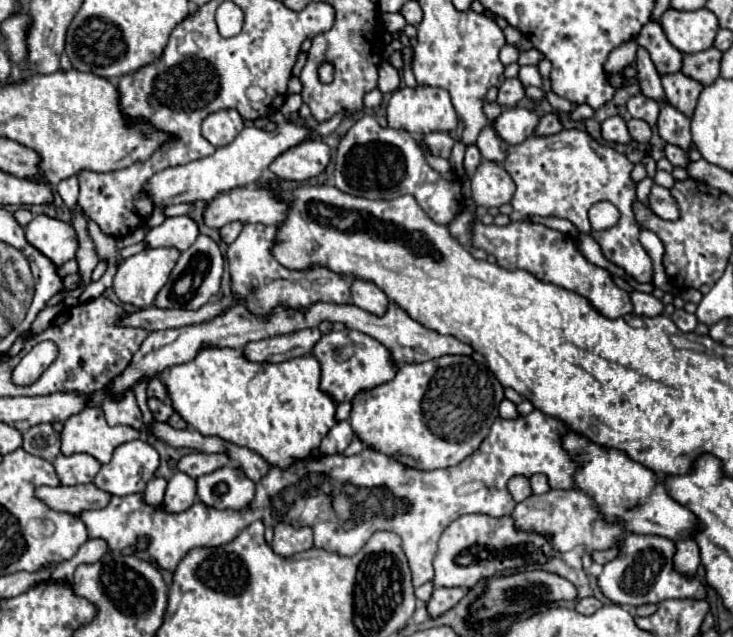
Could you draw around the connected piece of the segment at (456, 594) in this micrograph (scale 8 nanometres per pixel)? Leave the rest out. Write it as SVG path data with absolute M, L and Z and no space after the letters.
M437 588L431 596L431 600L427 602L427 612L429 616L437 618L441 614L445 614L447 610L451 610L463 596L467 594L465 588Z

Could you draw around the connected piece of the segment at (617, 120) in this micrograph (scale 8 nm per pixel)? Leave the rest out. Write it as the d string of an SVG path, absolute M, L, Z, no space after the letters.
M621 116L607 118L601 124L601 132L603 132L603 138L609 140L609 142L619 142L619 144L629 144L631 142L627 124L625 124L625 120Z

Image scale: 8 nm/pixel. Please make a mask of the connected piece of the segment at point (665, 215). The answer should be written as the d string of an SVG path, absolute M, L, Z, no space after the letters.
M653 184L647 202L649 202L649 208L657 216L661 216L663 220L677 220L679 218L679 208L677 208L675 198L669 194L667 188L663 188L659 184Z

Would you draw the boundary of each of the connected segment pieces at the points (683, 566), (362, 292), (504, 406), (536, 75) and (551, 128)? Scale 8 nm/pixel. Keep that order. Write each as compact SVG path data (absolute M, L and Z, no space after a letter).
M685 538L677 540L677 554L675 554L675 570L685 572L687 576L695 576L697 566L699 566L699 546L695 540Z
M355 278L355 280L351 280L351 302L371 314L381 316L385 312L389 300L379 286L371 284L369 280Z
M507 398L501 400L501 404L499 404L499 414L501 414L503 418L509 418L509 420L515 420L515 418L519 416L515 404L513 404L511 400L507 400Z
M521 66L519 80L523 82L523 86L539 86L539 88L543 88L543 76L541 76L537 66Z
M551 112L551 114L545 114L541 120L539 120L539 126L535 130L537 136L549 136L549 134L557 134L563 130L563 122L559 118L559 114Z

